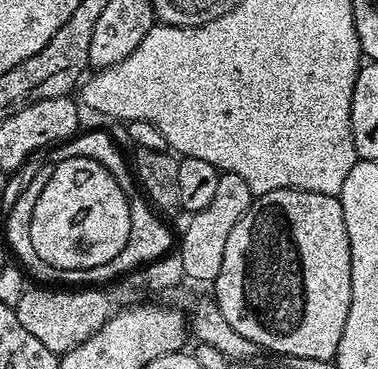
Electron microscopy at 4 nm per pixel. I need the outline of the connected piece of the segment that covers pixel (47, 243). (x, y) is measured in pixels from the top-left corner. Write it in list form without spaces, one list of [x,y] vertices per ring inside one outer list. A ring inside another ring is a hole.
[[[66,158],[55,165],[50,182],[46,182],[38,203],[34,205],[34,218],[30,218],[30,242],[34,242],[38,258],[62,270],[90,270],[118,258],[130,238],[128,197],[122,186],[114,182],[110,170],[90,158]]]

